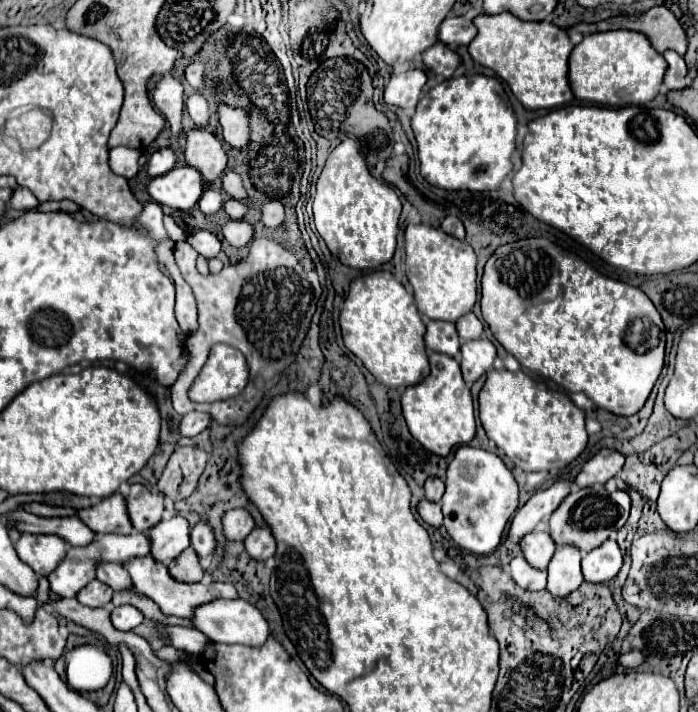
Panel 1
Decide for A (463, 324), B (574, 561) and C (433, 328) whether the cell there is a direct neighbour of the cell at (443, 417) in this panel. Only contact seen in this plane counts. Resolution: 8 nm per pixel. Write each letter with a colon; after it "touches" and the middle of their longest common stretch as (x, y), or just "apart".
A: apart
B: apart
C: touches (444, 354)

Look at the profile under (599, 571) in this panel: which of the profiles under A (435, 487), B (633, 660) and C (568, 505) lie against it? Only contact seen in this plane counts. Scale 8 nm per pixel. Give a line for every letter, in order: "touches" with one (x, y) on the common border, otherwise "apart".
A: apart
B: apart
C: touches (597, 546)

